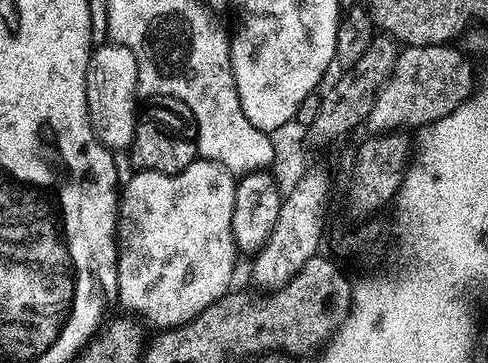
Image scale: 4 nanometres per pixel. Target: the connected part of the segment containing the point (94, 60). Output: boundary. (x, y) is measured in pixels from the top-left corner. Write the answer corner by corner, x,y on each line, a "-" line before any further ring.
107,43
93,48
92,57
88,60
87,99
88,114
96,137
109,151
127,150
136,135
136,97
140,80
138,79
138,63
136,57
126,47
115,43

